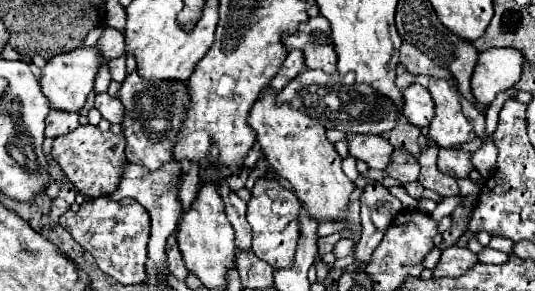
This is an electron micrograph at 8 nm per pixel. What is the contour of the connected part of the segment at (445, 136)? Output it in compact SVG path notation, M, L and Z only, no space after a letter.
M430 79L428 91L434 99L436 115L430 123L430 135L440 147L454 147L476 137L470 121L462 115L458 87L446 79Z

